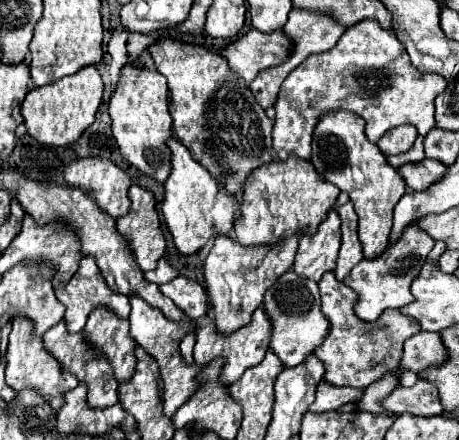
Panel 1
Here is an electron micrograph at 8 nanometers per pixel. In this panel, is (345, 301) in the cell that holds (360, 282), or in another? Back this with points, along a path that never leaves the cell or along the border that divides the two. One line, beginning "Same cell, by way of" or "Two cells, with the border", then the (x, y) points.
Two cells, with the border (343, 284), (356, 292), (355, 314), (361, 320), (375, 321), (379, 319), (379, 316), (386, 309), (399, 309)

